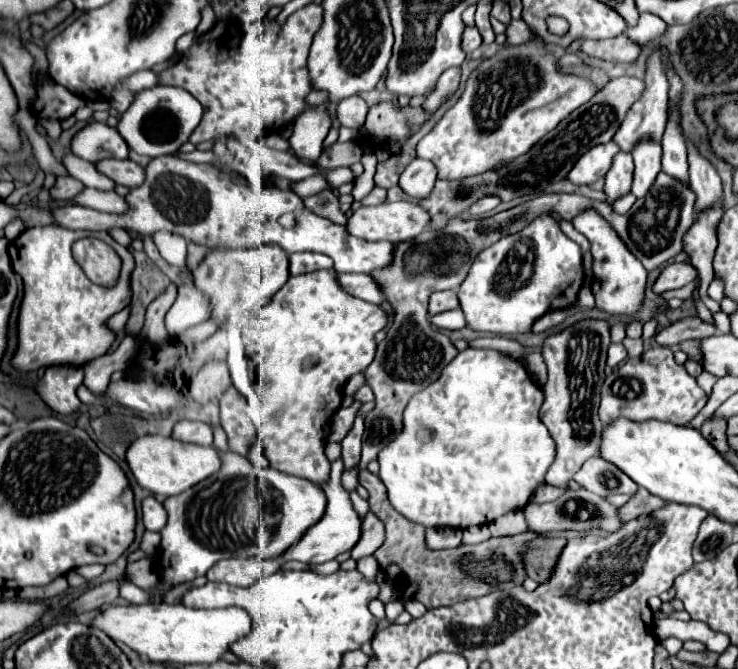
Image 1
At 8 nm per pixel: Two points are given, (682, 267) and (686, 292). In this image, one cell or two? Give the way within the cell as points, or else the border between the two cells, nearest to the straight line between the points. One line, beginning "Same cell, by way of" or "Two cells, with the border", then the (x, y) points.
Two cells, with the border (661, 295), (664, 292), (670, 290), (680, 289), (683, 286), (688, 285), (690, 282), (696, 280)

